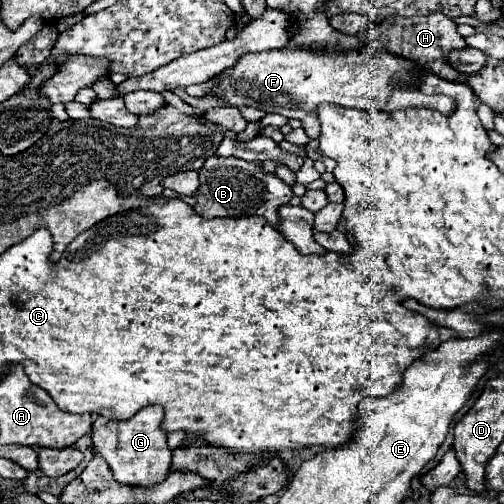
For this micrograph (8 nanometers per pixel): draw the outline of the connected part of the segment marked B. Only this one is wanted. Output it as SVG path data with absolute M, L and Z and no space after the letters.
M212 156L204 162L200 174L200 188L196 190L196 214L202 218L218 218L218 216L262 216L268 224L278 224L278 208L288 204L292 198L292 188L286 186L278 176L270 176L262 170L258 162L244 162L240 158L220 158Z

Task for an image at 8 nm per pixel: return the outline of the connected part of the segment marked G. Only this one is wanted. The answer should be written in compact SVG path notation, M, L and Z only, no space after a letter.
M148 406L142 408L138 414L134 414L130 420L108 420L98 416L92 426L92 444L94 452L100 454L114 478L118 482L130 484L130 486L152 486L156 482L162 482L170 470L170 458L172 452L166 446L166 434L160 428L160 422L164 418L164 410L160 406Z

